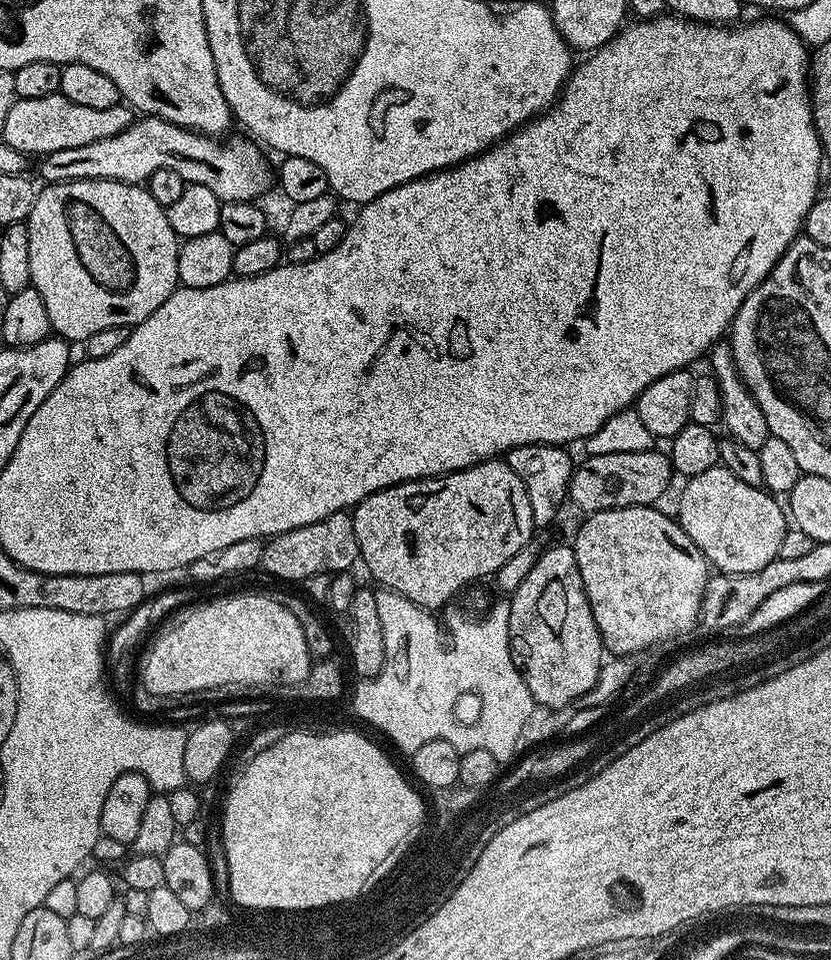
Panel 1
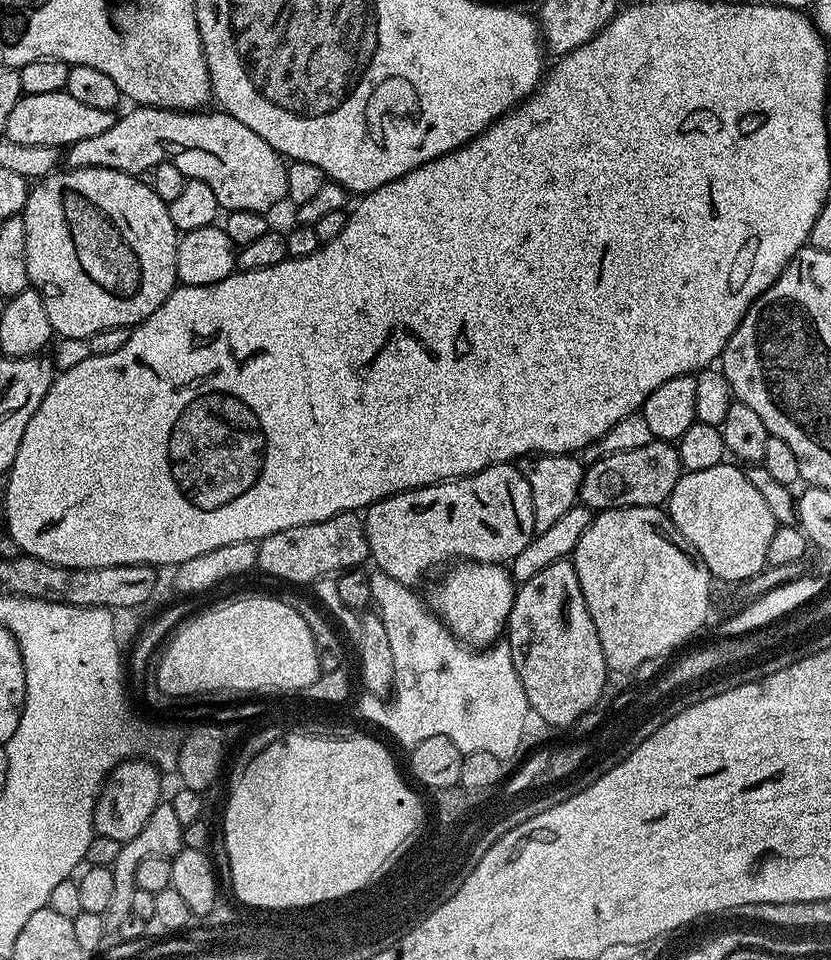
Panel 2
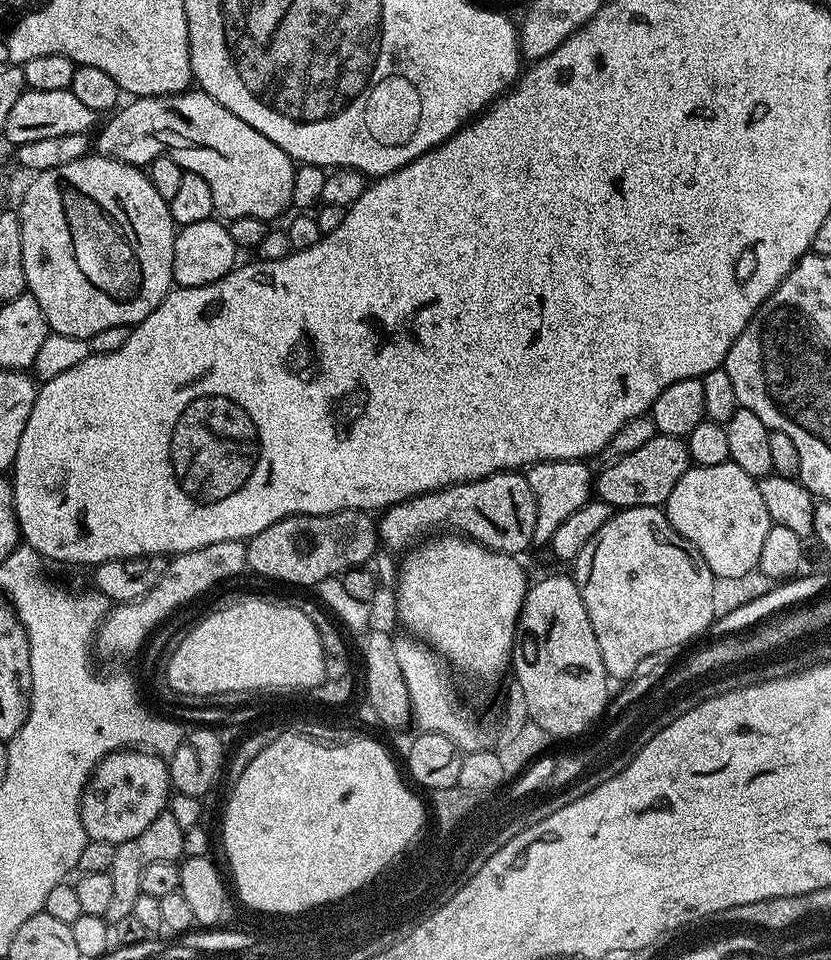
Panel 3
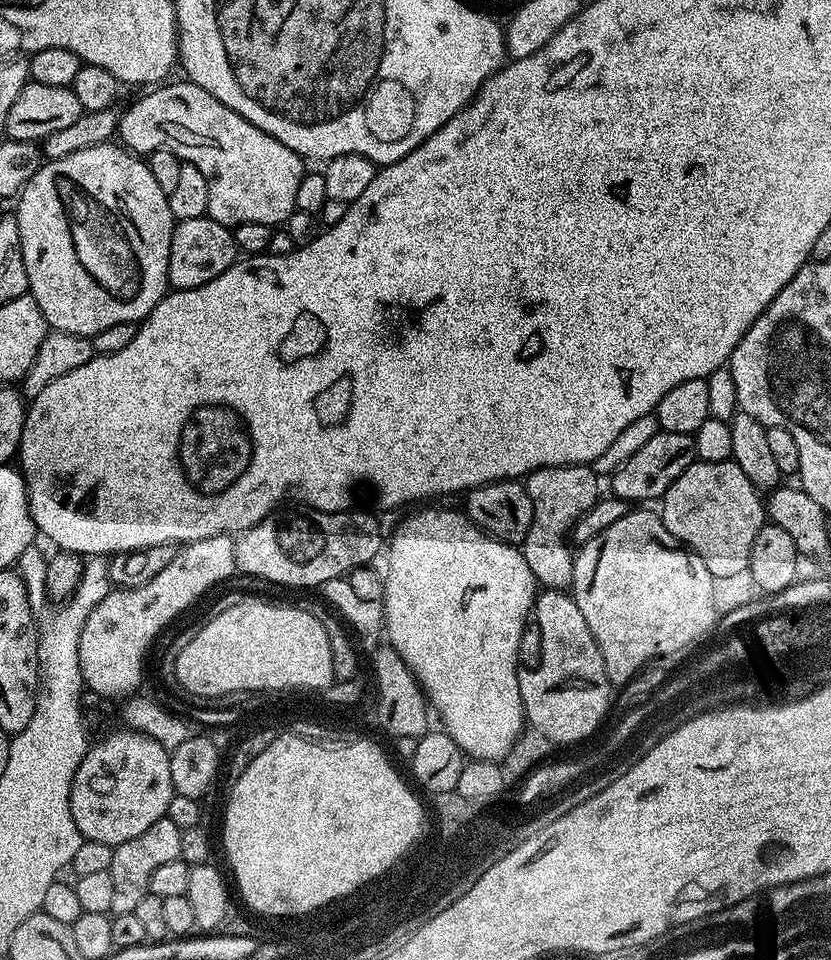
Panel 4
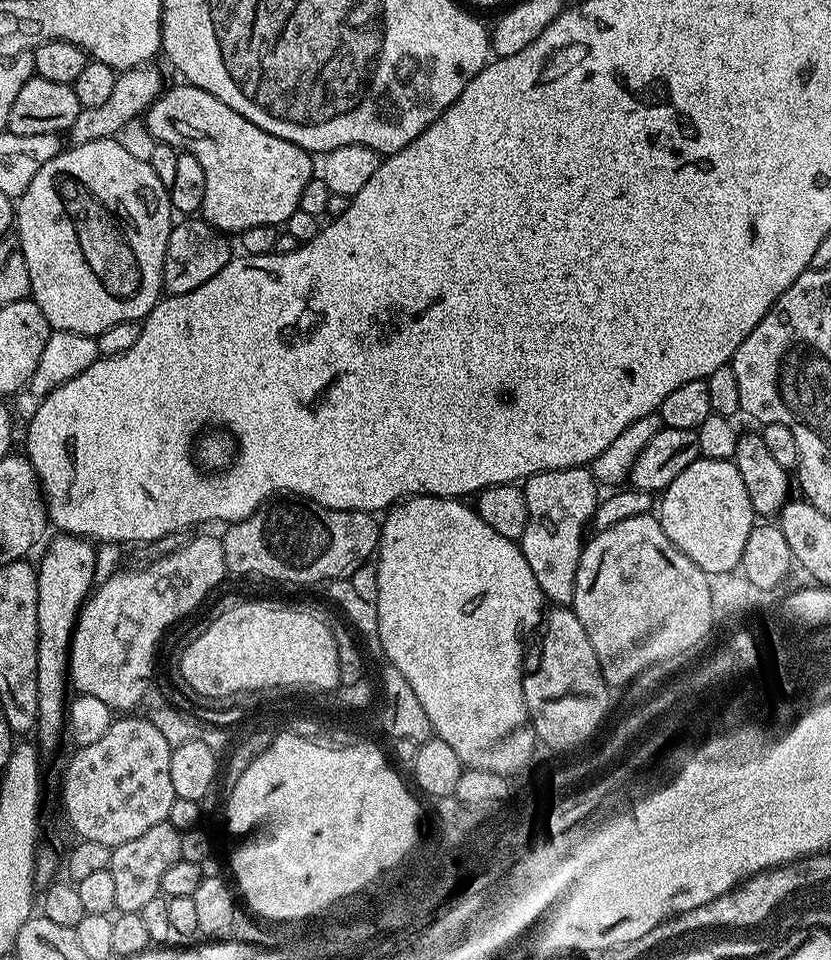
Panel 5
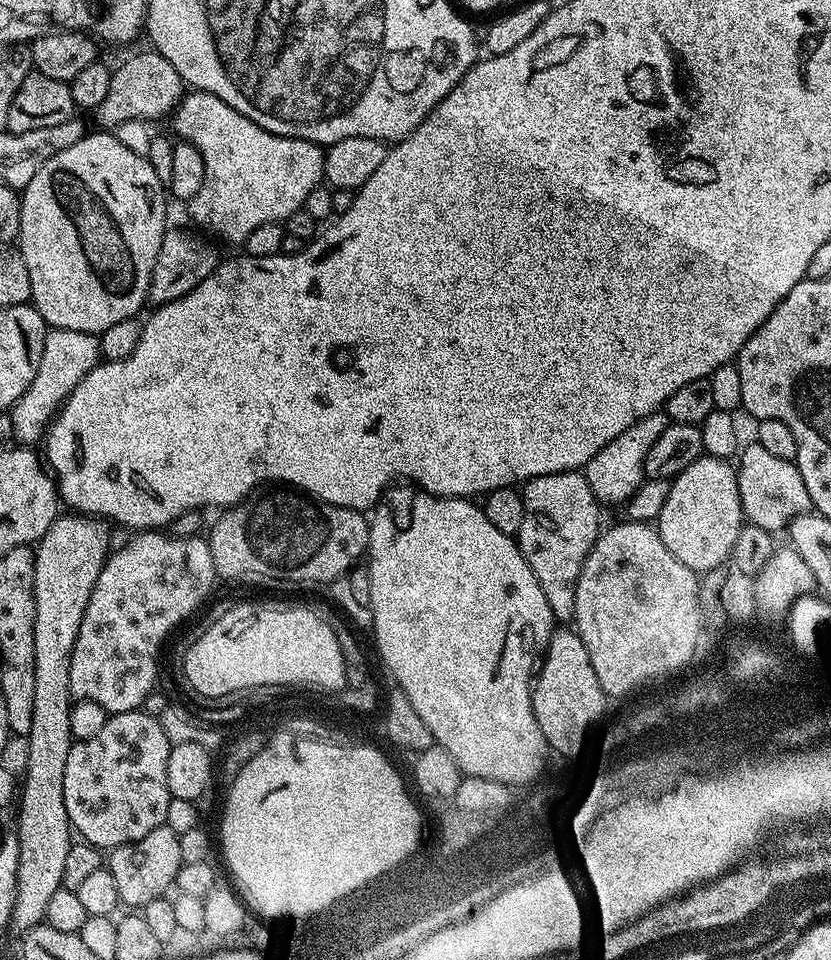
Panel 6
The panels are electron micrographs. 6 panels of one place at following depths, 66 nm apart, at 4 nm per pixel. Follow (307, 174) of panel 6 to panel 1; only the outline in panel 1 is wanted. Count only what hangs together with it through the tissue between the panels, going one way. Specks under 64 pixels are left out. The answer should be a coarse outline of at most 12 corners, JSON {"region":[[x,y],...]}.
{"region":[[157,116],[54,150],[41,181],[143,185],[175,170],[223,203],[273,187],[251,139],[221,142]]}

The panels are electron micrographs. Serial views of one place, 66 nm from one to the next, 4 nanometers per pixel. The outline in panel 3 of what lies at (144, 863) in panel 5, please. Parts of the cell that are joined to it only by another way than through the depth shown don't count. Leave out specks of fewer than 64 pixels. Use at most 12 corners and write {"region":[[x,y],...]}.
{"region":[[164,811],[116,845],[109,924],[131,916],[142,870],[179,861],[184,833]]}

